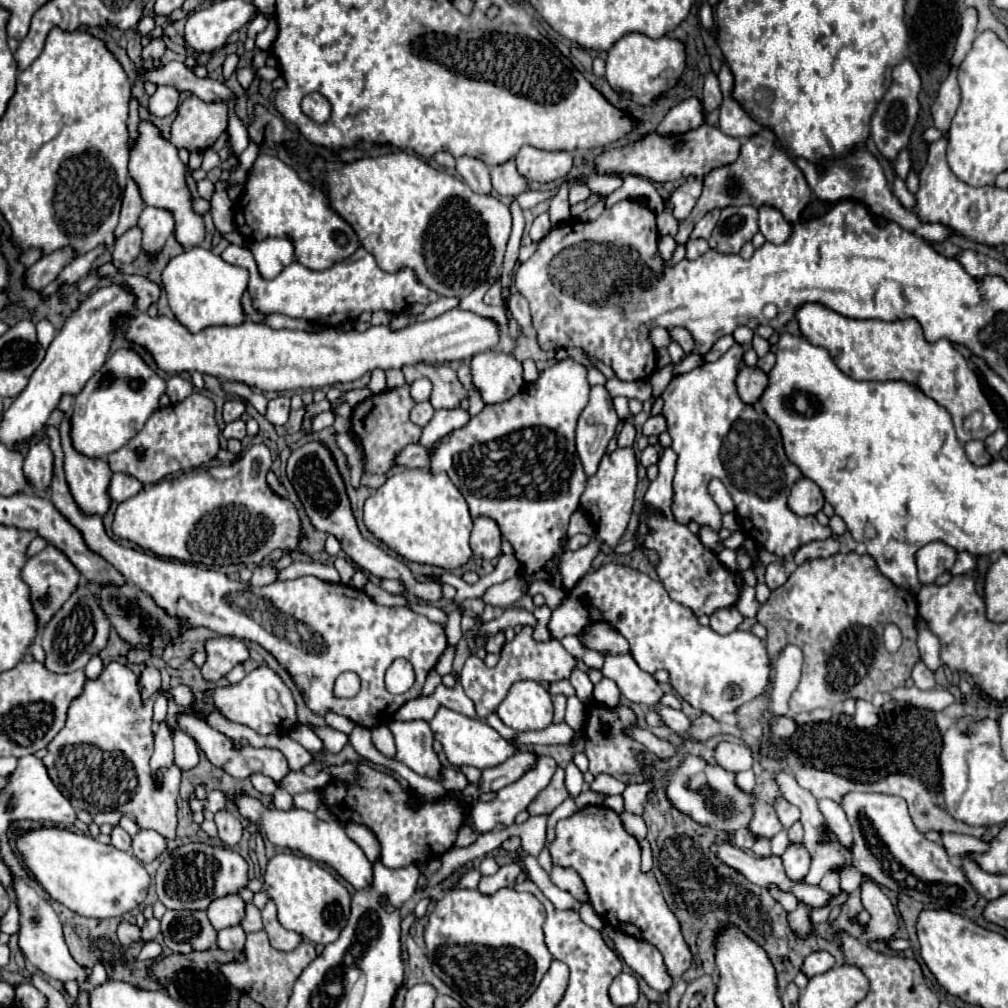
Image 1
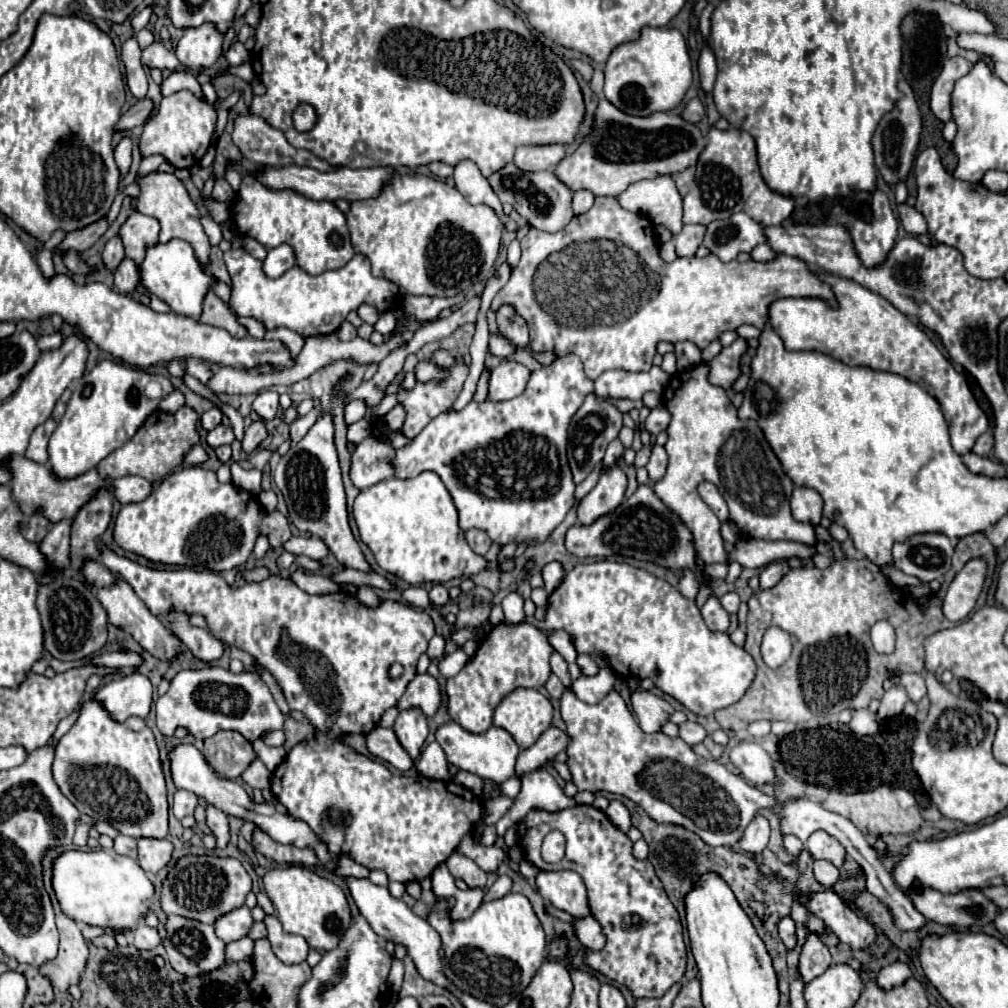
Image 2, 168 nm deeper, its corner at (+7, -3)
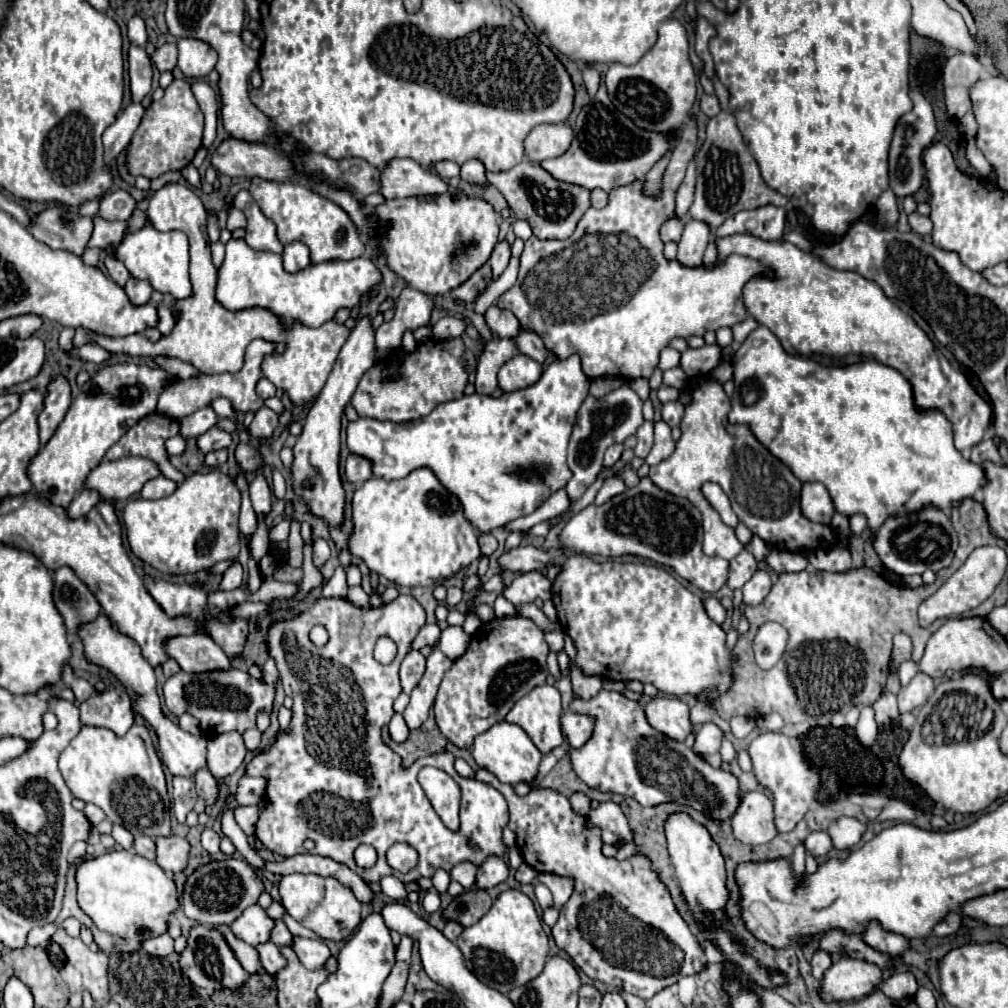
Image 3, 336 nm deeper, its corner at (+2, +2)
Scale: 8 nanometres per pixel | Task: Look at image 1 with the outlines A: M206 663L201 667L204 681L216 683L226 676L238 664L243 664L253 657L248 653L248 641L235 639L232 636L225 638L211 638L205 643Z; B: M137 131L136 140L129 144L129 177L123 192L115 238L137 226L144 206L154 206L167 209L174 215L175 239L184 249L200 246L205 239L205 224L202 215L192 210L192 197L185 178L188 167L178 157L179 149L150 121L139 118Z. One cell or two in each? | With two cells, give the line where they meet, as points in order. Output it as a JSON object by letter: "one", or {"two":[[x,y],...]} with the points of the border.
{"A":"one","B":{"two":[[129,175],[138,187],[141,199],[145,205]]}}

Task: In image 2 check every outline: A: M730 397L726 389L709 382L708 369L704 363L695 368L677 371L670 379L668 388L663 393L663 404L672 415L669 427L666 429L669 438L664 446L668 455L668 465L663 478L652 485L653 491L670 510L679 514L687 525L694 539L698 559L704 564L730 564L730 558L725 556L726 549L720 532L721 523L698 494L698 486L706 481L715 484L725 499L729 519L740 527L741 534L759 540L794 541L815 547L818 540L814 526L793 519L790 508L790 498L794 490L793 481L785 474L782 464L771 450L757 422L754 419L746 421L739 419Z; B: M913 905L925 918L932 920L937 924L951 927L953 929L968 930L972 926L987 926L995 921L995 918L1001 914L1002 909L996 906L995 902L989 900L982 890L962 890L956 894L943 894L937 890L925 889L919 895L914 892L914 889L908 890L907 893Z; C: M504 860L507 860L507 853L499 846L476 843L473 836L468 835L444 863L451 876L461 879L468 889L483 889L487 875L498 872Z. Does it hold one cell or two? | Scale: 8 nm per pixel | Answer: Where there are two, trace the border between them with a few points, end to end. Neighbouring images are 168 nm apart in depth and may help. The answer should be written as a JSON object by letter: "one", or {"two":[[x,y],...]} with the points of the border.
{"A":"one","B":"one","C":{"two":[[456,851],[470,857],[487,874]]}}

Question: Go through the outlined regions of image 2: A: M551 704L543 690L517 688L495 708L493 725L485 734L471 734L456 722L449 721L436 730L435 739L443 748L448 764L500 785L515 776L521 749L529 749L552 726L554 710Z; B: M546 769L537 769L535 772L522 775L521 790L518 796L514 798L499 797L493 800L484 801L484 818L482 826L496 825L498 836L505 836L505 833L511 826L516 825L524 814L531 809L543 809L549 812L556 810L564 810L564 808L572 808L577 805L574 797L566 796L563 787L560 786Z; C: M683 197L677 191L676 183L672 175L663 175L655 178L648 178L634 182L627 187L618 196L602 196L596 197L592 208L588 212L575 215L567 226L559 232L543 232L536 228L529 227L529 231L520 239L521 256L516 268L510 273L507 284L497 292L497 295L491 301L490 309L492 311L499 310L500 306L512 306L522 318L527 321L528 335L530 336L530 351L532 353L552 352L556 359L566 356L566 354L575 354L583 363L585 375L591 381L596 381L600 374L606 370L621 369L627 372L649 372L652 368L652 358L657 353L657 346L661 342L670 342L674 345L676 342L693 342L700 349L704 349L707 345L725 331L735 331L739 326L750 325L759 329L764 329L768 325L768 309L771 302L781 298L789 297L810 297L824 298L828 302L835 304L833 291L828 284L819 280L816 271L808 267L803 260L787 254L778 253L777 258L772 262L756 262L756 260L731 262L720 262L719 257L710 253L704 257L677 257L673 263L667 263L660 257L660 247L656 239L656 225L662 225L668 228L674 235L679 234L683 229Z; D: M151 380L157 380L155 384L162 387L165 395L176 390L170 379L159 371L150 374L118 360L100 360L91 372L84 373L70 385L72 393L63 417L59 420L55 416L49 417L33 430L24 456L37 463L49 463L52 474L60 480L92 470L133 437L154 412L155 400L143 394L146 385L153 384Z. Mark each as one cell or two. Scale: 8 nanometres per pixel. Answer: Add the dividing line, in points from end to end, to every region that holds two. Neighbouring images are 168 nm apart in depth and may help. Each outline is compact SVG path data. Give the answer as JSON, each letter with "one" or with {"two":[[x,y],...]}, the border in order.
{"A":{"two":[[493,725],[502,727],[522,748]]},"B":{"two":[[514,799],[511,806],[496,824]]},"C":{"two":[[618,196],[618,202],[623,208],[642,213],[655,225]]},"D":{"two":[[58,420],[46,447],[48,462]]}}

